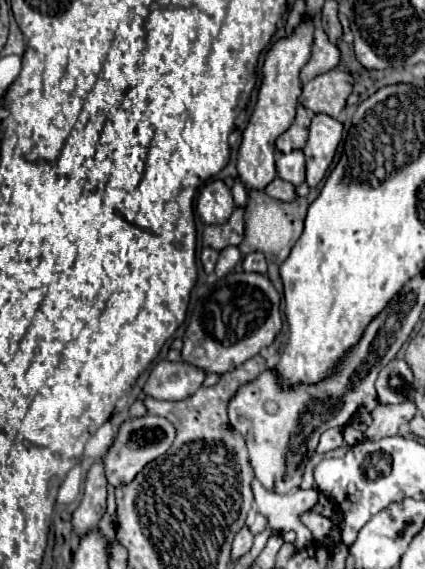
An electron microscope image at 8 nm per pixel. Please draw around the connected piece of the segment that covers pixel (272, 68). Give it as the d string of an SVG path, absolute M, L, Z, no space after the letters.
M301 22L293 36L281 38L275 42L263 64L263 82L259 88L257 104L251 114L251 120L243 132L239 156L237 156L237 172L241 182L245 184L247 192L253 190L265 190L275 178L277 178L277 166L275 166L275 140L281 136L295 120L295 108L297 98L301 96L301 82L299 82L299 70L305 66L311 54L313 44L313 22Z

